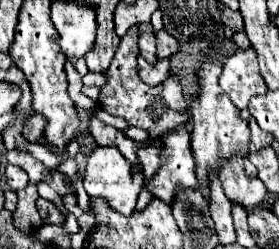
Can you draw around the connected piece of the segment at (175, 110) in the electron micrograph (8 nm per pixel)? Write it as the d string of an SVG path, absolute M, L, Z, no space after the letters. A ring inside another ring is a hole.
M132 26L126 32L126 36L120 40L116 56L114 56L110 68L104 72L104 76L108 78L108 84L100 90L98 104L108 114L122 116L124 120L128 120L130 126L140 126L150 132L148 144L138 150L138 158L142 160L144 174L146 174L146 178L150 178L160 166L160 146L154 144L154 138L160 138L160 136L172 132L176 126L182 126L188 122L188 100L184 98L178 76L170 76L158 86L148 86L140 80L140 76L136 72L136 60L139 55L138 35L138 27Z

